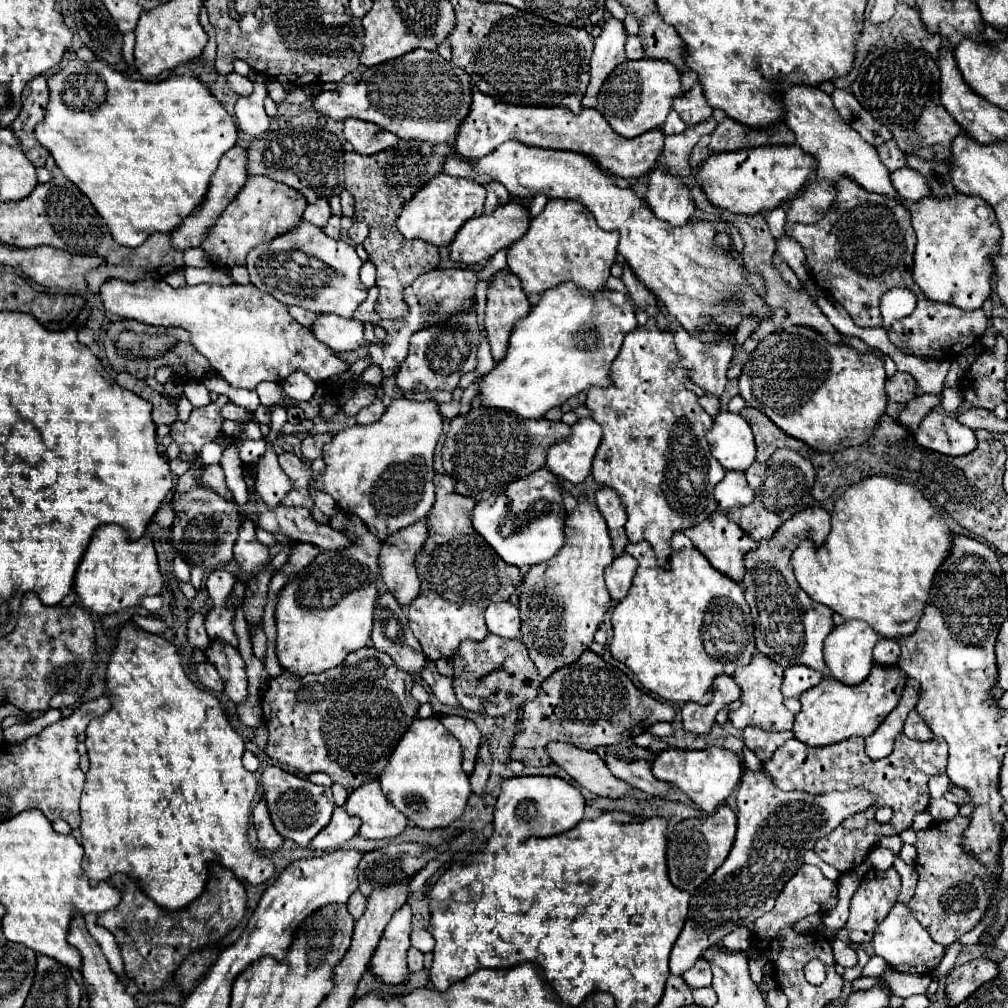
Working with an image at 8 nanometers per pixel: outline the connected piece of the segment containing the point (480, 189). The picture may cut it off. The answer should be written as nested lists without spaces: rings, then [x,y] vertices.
[[[438,173],[432,177],[426,185],[422,185],[406,205],[402,205],[400,217],[396,221],[398,231],[404,237],[410,239],[424,239],[432,245],[448,245],[456,231],[474,215],[482,215],[484,211],[484,199],[486,199],[486,189],[484,185],[472,181],[472,179],[462,179],[462,177],[450,177],[444,173]]]

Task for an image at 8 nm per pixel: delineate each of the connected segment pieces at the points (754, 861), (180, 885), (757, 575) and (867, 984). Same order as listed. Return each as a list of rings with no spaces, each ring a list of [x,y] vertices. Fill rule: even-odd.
[[[746,769],[738,785],[736,801],[736,841],[724,865],[718,867],[710,879],[706,879],[698,889],[692,891],[686,925],[678,935],[670,955],[672,975],[682,975],[686,969],[690,969],[702,955],[702,949],[716,945],[724,935],[738,927],[752,925],[758,917],[774,909],[778,893],[804,863],[802,853],[806,849],[812,849],[818,837],[828,835],[848,815],[868,809],[874,803],[874,797],[870,797],[870,793],[862,793],[860,789],[826,793],[818,797],[800,791],[788,793],[776,787],[764,769]]]
[[[128,621],[118,633],[106,667],[104,695],[112,707],[102,717],[90,721],[86,747],[90,769],[80,797],[80,831],[84,847],[82,869],[90,885],[114,873],[134,875],[146,893],[166,909],[188,905],[202,885],[206,885],[206,861],[218,861],[234,869],[240,881],[252,885],[272,877],[272,861],[254,853],[248,843],[248,813],[256,795],[256,775],[242,765],[244,741],[230,727],[218,699],[210,691],[200,691],[184,673],[176,647]]]
[[[806,507],[804,511],[794,513],[782,527],[778,527],[778,531],[770,539],[760,541],[756,549],[744,555],[746,575],[742,579],[742,585],[746,601],[754,613],[756,649],[774,659],[784,669],[788,669],[790,665],[806,665],[824,675],[830,675],[822,649],[826,635],[834,627],[832,609],[812,601],[812,597],[808,597],[808,593],[798,585],[790,567],[792,549],[796,549],[804,537],[820,543],[822,539],[826,539],[828,531],[828,511],[822,507]]]
[[[860,977],[860,979],[856,979],[852,985],[852,991],[860,991],[860,989],[870,989],[870,987],[874,987],[874,985],[878,985],[878,983],[886,983],[884,979],[880,979],[880,977]]]

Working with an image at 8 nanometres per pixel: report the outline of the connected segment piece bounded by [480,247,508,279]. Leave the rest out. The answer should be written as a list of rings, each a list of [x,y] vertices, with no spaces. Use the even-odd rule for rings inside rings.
[[[508,247],[506,249],[500,249],[492,259],[490,263],[484,267],[484,271],[480,271],[480,279],[488,279],[492,273],[498,273],[506,267],[506,255],[508,255]]]

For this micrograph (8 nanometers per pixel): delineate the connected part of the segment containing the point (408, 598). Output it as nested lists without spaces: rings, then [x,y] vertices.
[[[426,519],[396,531],[382,543],[380,575],[384,587],[400,605],[410,605],[420,593],[420,581],[414,569],[414,555],[426,539]]]

